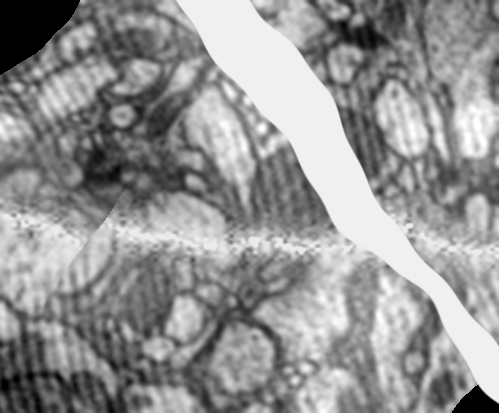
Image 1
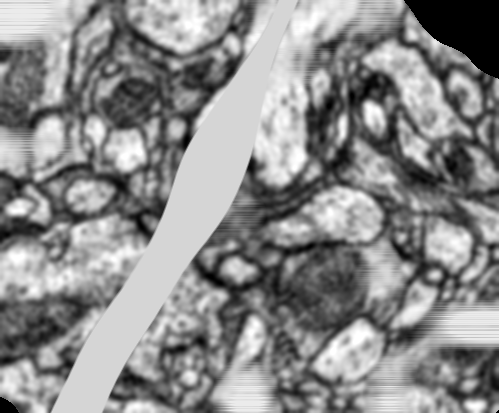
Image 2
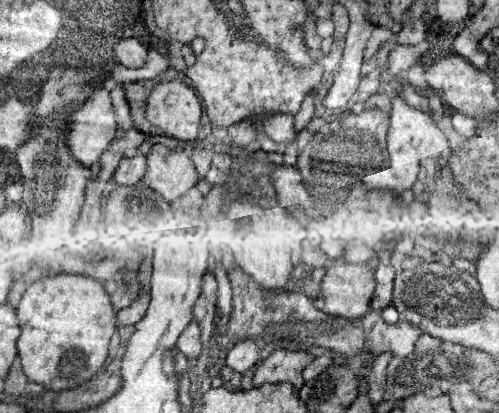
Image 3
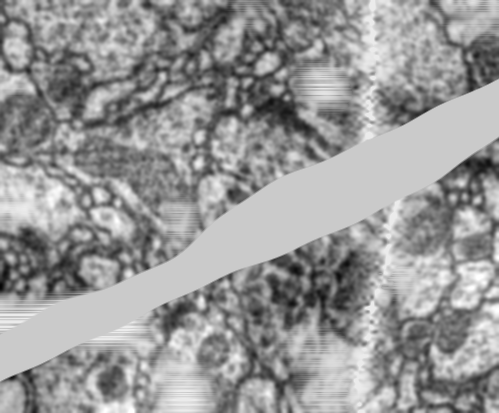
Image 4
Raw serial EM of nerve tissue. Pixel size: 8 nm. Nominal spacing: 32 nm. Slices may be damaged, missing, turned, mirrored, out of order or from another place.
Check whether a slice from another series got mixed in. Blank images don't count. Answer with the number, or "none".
4

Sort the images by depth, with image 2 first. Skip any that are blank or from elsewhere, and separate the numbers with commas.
2, 3, 1

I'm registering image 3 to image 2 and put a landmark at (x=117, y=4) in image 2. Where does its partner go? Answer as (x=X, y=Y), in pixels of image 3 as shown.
(x=19, y=289)

